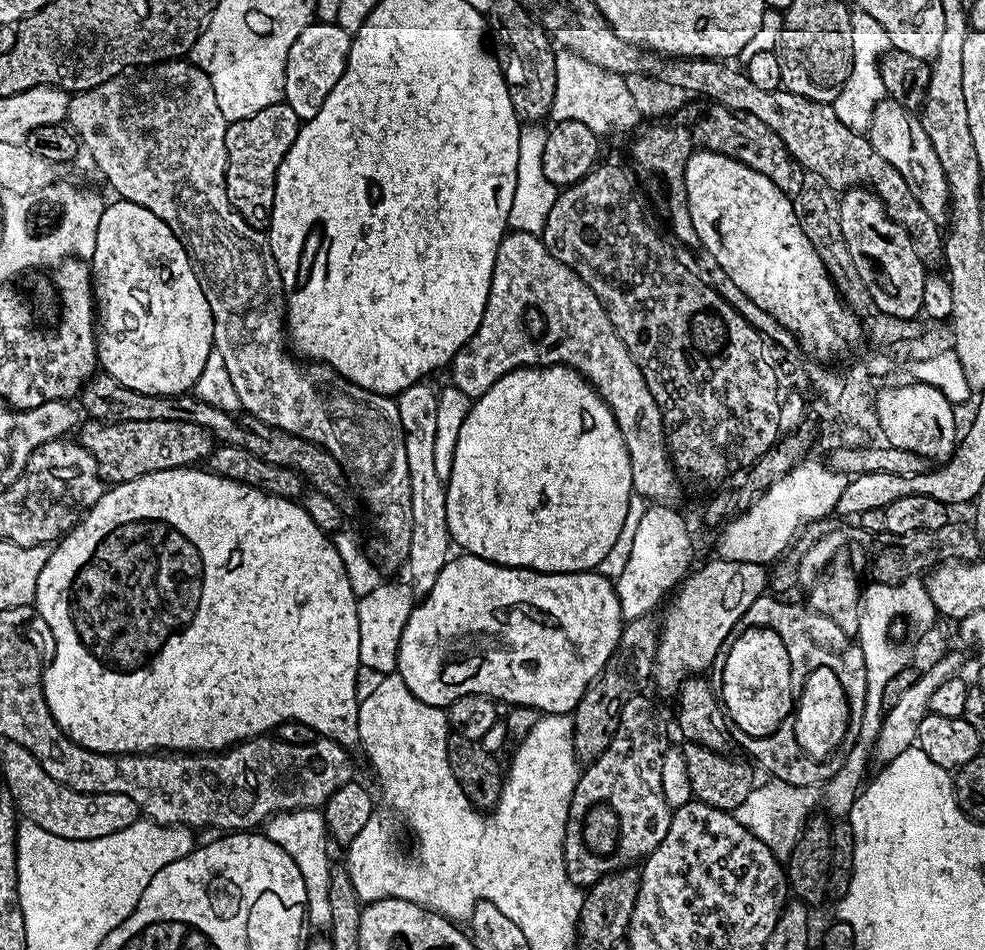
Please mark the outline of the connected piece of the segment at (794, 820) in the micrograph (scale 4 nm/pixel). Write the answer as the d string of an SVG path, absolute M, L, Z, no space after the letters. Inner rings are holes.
M773 778L766 780L765 784L760 782L752 787L750 794L746 794L746 802L734 810L734 815L738 823L754 834L754 838L766 842L777 860L784 862L794 850L794 842L798 842L804 823L817 811L816 800L812 796L804 796L803 787Z

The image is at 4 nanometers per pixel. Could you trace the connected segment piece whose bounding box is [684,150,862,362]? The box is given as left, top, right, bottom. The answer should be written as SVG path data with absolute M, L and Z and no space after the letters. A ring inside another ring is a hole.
M707 150L693 151L686 162L684 182L690 222L700 239L699 247L709 252L714 262L722 266L730 282L734 282L734 286L738 286L738 290L742 290L742 294L746 294L746 298L758 306L758 310L775 318L785 333L799 342L805 353L808 351L812 358L825 362L850 351L862 340L862 329L856 313L845 305L818 250L814 250L810 238L802 234L793 197L778 190L778 186L774 186L766 174L750 170L750 166L738 162L733 156Z

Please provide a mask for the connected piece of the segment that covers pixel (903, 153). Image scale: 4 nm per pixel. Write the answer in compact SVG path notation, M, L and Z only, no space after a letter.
M886 98L880 103L867 130L870 146L906 178L906 186L910 186L914 198L922 205L922 210L934 218L934 222L943 225L949 214L948 183L942 174L942 166L938 162L938 154L934 154L934 146L930 146L930 138L926 138L926 130L922 126L919 115L903 108L897 100Z

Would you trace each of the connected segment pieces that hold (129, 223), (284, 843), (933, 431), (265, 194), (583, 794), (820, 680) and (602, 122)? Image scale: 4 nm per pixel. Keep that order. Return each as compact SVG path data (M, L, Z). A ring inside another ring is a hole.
M115 199L105 205L98 222L97 241L90 261L93 299L97 309L99 367L127 389L139 393L170 394L191 391L213 352L213 314L200 279L181 240L144 206Z
M296 808L293 812L279 812L264 821L262 835L270 838L270 842L282 846L282 850L286 850L290 858L294 858L294 866L302 870L302 882L306 882L306 898L310 902L308 916L311 923L313 920L316 924L327 925L330 918L330 874L334 861L328 857L330 837L323 811L318 808Z
M907 383L897 388L884 386L875 393L874 405L881 423L881 437L891 447L910 450L929 462L943 462L955 452L958 443L953 404L932 385Z
M283 102L266 106L266 110L258 110L258 114L250 118L229 123L226 130L226 190L233 210L251 228L267 229L274 210L278 166L282 166L282 158L286 158L290 146L294 146L301 123L298 114Z
M644 694L632 696L630 702L622 706L618 730L610 746L606 746L604 753L581 771L580 781L576 784L564 835L564 861L566 874L570 874L570 882L581 886L598 882L598 878L610 872L627 868L633 862L643 861L655 850L658 842L666 838L673 809L668 807L662 794L662 758L669 747L670 741L664 733L664 724L660 721L655 706Z
M818 664L801 683L794 710L792 731L797 747L815 761L829 759L849 733L850 708L843 688L841 675L830 666Z
M561 49L555 58L554 102L551 103L549 119L558 121L581 122L601 138L620 130L634 129L642 117L634 102L633 89L627 77L602 70L600 66L578 58L570 51Z

